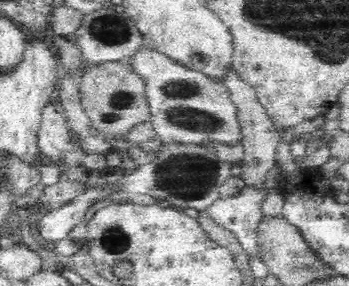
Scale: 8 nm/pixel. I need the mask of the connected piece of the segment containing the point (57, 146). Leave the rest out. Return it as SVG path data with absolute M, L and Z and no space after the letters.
M49 100L41 111L42 120L38 133L37 145L43 158L52 163L59 163L67 151L74 151L69 124L58 102Z

